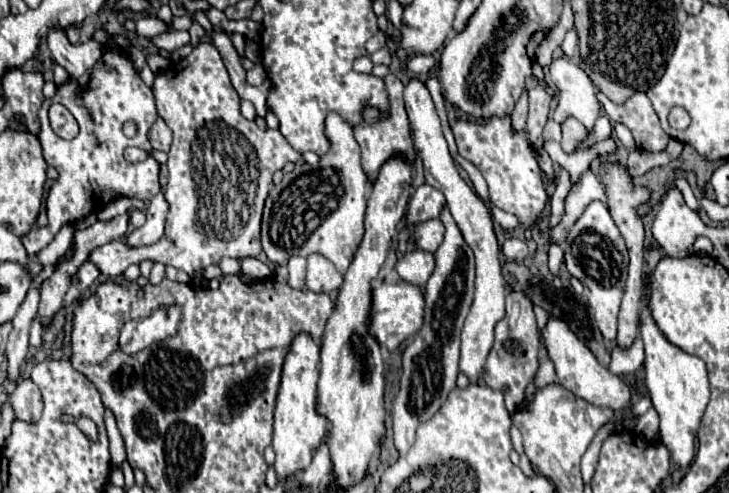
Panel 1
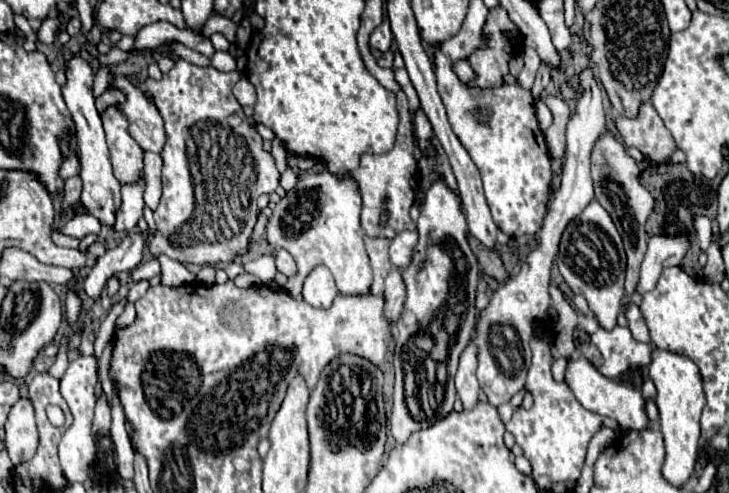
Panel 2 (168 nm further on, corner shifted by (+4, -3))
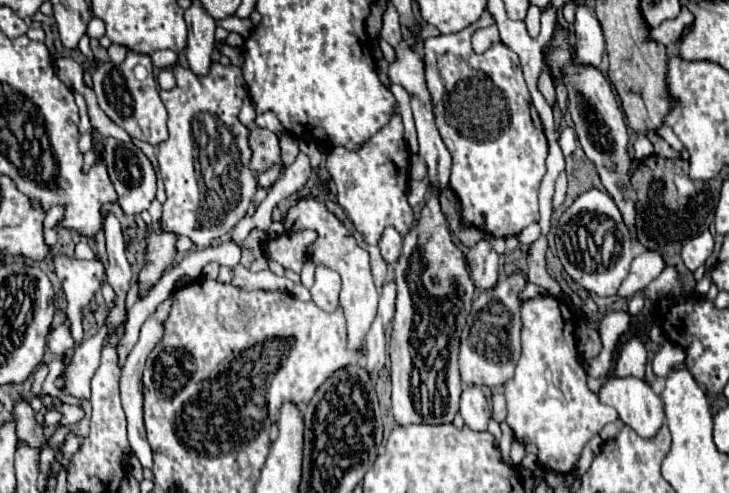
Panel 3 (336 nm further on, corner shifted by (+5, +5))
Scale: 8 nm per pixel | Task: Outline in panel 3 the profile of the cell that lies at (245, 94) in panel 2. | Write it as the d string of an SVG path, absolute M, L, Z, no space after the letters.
M246 96L246 98L244 98L244 106L242 106L242 110L240 110L240 120L242 120L242 124L248 126L248 124L254 120L254 116L256 116L256 112L254 112L254 102L252 102L250 96Z

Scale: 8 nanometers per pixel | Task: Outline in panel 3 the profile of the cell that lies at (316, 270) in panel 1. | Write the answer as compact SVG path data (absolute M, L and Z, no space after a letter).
M316 266L316 282L310 288L312 300L318 308L332 312L338 306L338 294L340 294L340 276L332 268Z

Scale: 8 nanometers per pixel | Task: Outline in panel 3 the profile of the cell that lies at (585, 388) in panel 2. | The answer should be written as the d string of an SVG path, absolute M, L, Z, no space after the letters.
M608 376L598 398L602 404L614 406L620 420L642 438L652 438L664 422L664 404L660 396L638 378Z

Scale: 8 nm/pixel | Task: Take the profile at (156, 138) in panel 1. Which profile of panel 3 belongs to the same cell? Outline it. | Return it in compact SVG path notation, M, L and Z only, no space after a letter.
M128 52L126 60L120 64L104 62L98 64L98 68L92 74L94 92L98 96L100 108L106 112L106 116L124 128L132 138L144 140L152 146L158 146L162 140L166 140L166 108L158 94L158 84L154 80L152 72L152 60L146 54Z

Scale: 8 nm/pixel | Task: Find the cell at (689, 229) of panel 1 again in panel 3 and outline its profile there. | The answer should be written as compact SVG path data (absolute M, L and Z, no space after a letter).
M658 250L640 252L632 260L630 274L622 282L622 288L618 290L618 294L624 298L630 298L630 296L642 292L662 270L664 270L664 254L662 252L658 252Z

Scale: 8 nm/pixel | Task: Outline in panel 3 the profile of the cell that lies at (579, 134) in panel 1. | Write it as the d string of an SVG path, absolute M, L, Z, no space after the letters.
M544 70L544 72L540 74L540 80L538 80L538 88L540 88L540 92L544 94L546 102L548 102L550 106L554 106L554 104L556 104L556 94L554 94L554 82L552 82L552 78L550 78L548 70Z

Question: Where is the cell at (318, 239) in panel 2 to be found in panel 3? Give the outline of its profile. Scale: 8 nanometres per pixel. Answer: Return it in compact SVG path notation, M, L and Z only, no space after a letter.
M310 194L298 196L296 202L282 212L282 224L286 232L302 232L302 230L314 230L318 236L312 244L308 244L306 252L312 258L314 264L326 264L328 268L334 268L342 278L342 298L340 304L346 312L348 322L348 344L350 348L360 348L378 306L378 290L372 280L370 272L370 254L356 242L354 234L346 228L346 224L328 210L324 202L318 202Z

